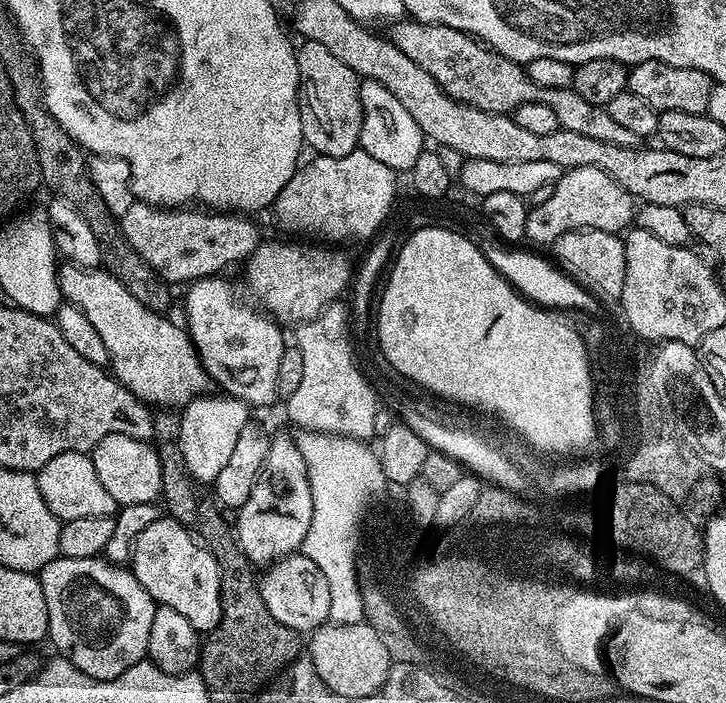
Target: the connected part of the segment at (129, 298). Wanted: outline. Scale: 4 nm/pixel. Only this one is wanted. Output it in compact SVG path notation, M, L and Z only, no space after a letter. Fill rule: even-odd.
M65 263L59 269L58 279L61 297L78 310L82 310L82 314L90 318L90 326L94 326L102 342L106 342L112 375L138 399L149 406L160 404L156 406L172 410L177 406L189 404L193 398L205 395L209 391L210 377L196 352L196 347L192 345L192 337L181 325L179 328L174 321L167 320L167 315L149 311L146 305L138 302L138 298L134 298L134 294L126 290L126 286L122 286L122 282L118 282L118 278L103 270L75 268L73 264Z

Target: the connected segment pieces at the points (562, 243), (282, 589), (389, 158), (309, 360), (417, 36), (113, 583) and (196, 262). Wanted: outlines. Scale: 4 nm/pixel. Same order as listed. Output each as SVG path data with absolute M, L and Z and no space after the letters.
M579 228L562 234L550 245L550 252L556 255L555 263L559 269L576 280L601 305L615 305L626 283L626 250L624 241L617 233L593 228Z
M289 554L265 567L263 572L258 580L262 602L266 602L266 610L270 610L270 614L274 614L282 626L290 626L290 630L298 634L311 634L323 624L329 623L330 585L326 582L326 574L318 570L311 558L303 554Z
M373 80L360 81L360 101L362 102L362 130L359 147L370 158L378 158L382 166L391 168L397 173L407 173L418 162L418 154L425 151L426 137L424 131L410 118L410 110L382 86L382 82Z
M347 303L328 304L312 320L295 329L294 347L302 354L302 383L286 398L288 416L301 429L350 436L353 440L371 441L376 432L376 392L360 373L348 341L350 308Z
M405 18L391 25L390 39L406 58L418 62L438 86L450 98L474 106L483 112L515 113L518 106L526 102L542 102L554 110L560 127L574 130L586 138L598 138L598 142L614 142L614 146L639 148L642 137L626 130L626 126L610 118L607 107L586 102L572 88L547 88L538 86L528 77L525 65L506 58L480 43L474 36L459 32L441 24L422 24L418 20Z
M59 555L38 573L42 594L46 594L48 611L47 639L57 648L59 655L69 660L82 674L95 680L113 680L130 666L141 663L147 657L150 642L150 625L158 607L146 594L142 582L127 567L113 564L100 556L90 558L66 558Z
M133 202L126 214L118 217L122 234L146 258L148 265L158 273L169 285L187 285L194 280L205 280L207 276L223 273L223 268L231 264L239 265L247 261L255 248L262 242L262 236L256 229L255 219L244 214L233 214L230 212L218 212L215 210L201 210L196 206L185 206L182 208L158 208L154 204L141 204Z

